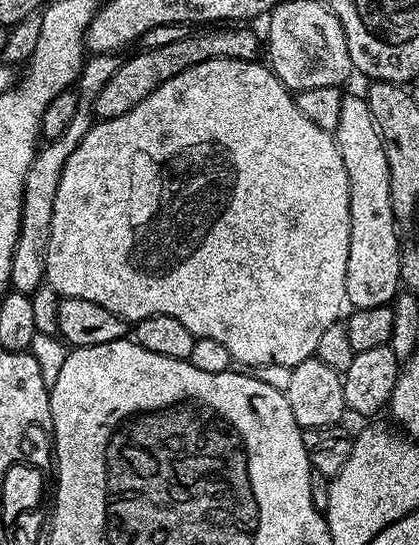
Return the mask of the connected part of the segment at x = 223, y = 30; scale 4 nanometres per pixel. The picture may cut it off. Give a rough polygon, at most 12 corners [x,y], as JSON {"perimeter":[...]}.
{"perimeter":[[211,26],[124,59],[95,99],[117,118],[189,66],[258,61],[261,36]]}

